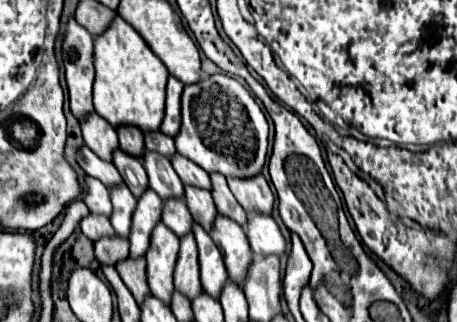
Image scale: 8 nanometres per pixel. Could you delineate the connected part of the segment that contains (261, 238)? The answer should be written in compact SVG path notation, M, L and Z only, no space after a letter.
M250 214L246 224L246 236L250 242L250 248L254 250L256 258L264 256L282 256L286 250L286 240L274 222L274 218L264 214Z

